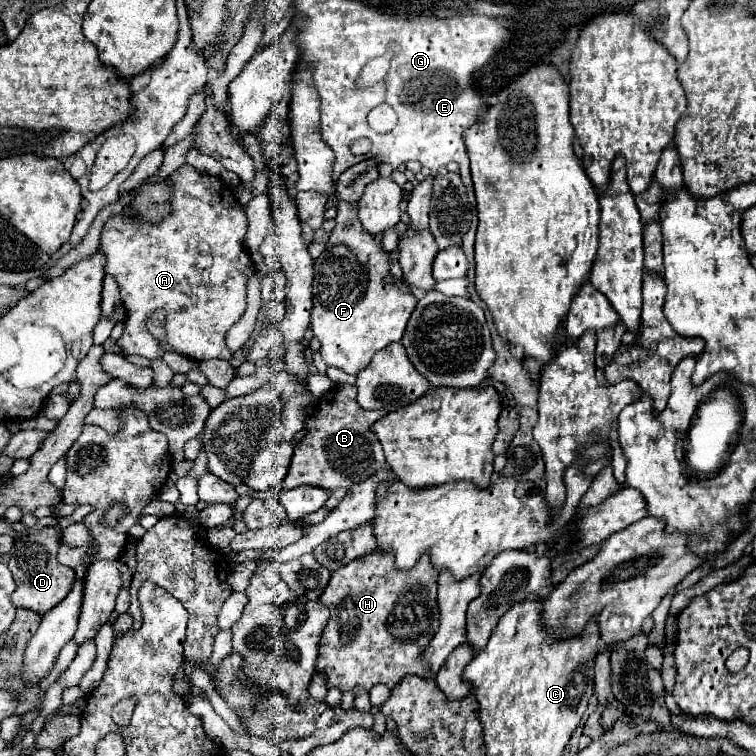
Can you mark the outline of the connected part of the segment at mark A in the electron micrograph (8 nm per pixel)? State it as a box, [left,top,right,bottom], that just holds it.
[99,164,255,362]

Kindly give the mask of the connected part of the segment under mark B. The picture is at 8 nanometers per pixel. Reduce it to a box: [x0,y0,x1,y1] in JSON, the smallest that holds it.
[283,386,387,490]

